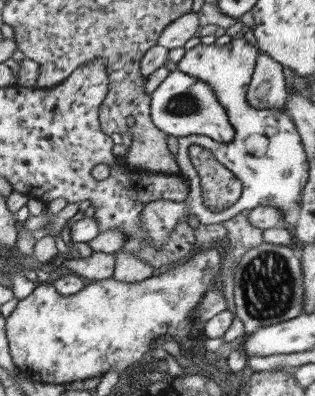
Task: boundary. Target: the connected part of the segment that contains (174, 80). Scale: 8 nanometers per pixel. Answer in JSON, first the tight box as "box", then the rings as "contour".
{"box":[150,70,235,144],"contour":[[[180,70],[170,71],[165,80],[150,94],[150,117],[166,135],[180,139],[193,135],[206,136],[215,142],[229,144],[235,139],[228,113],[218,101],[212,87]]]}

